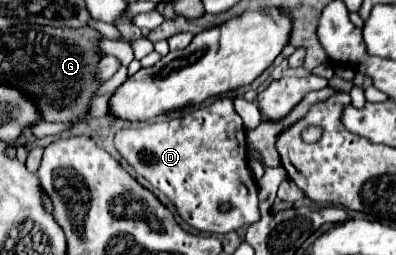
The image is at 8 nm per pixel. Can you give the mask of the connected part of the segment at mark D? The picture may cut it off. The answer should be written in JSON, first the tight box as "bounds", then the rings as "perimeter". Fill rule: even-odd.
{"bounds":[114,97,260,233],"perimeter":[[[230,97],[216,99],[208,107],[200,107],[184,115],[180,121],[160,121],[146,125],[142,129],[124,129],[114,137],[114,145],[122,159],[148,183],[152,183],[158,191],[162,191],[176,207],[176,213],[190,227],[208,233],[230,233],[240,227],[248,227],[260,219],[258,209],[258,183],[248,169],[248,145],[246,145],[246,129],[242,125],[240,115],[234,109]],[[222,205],[230,205],[228,211],[222,211]]]}

